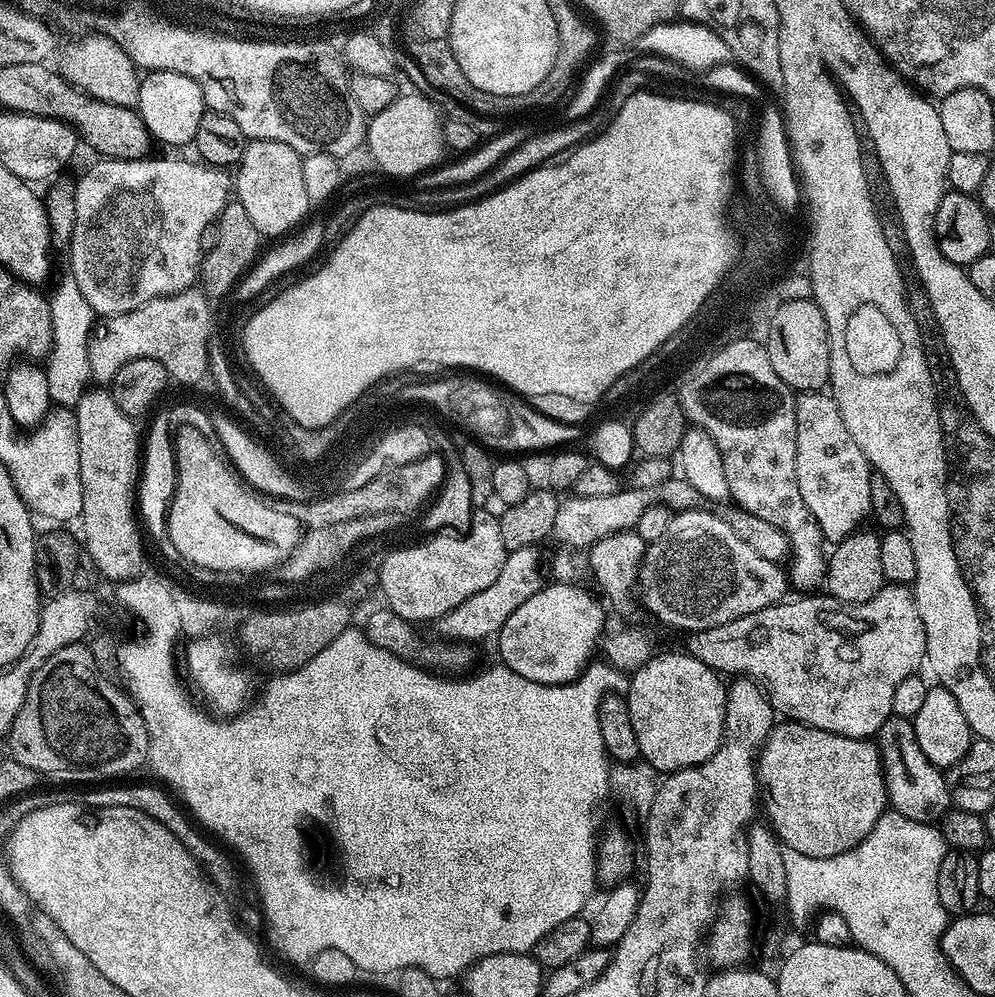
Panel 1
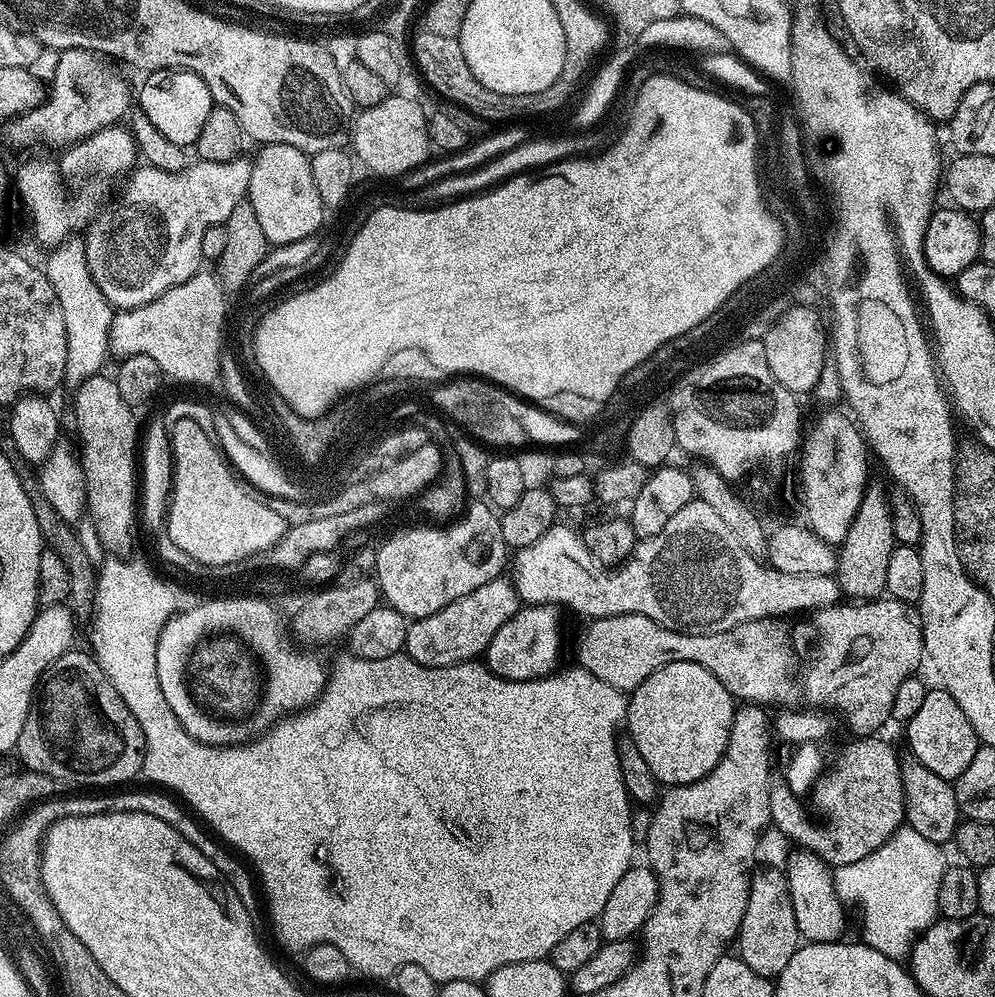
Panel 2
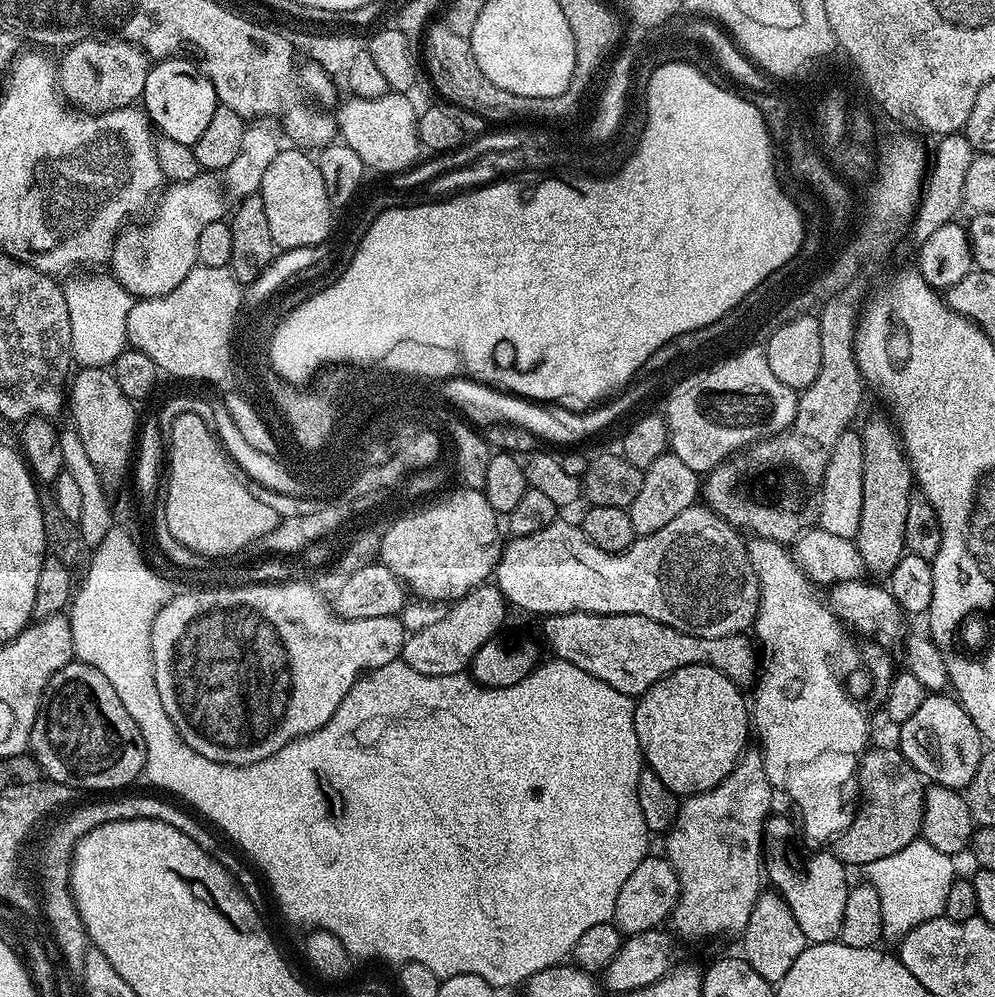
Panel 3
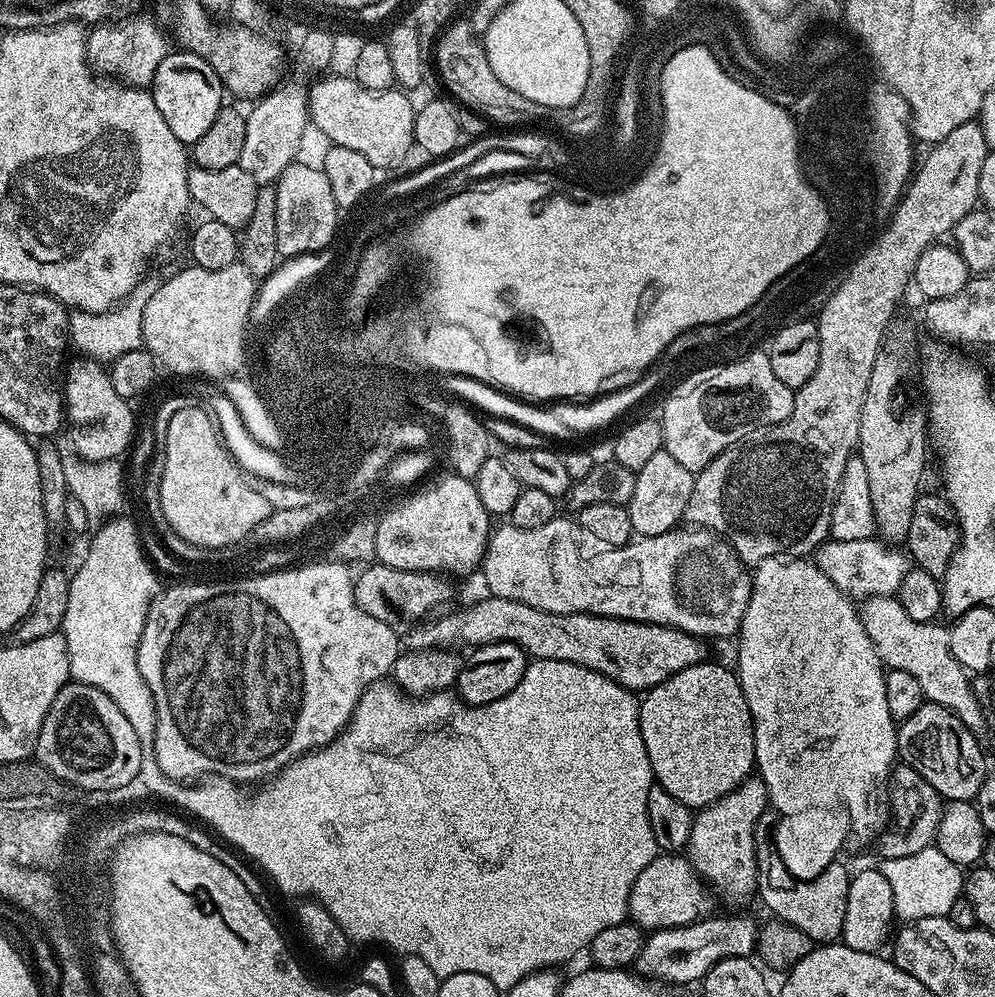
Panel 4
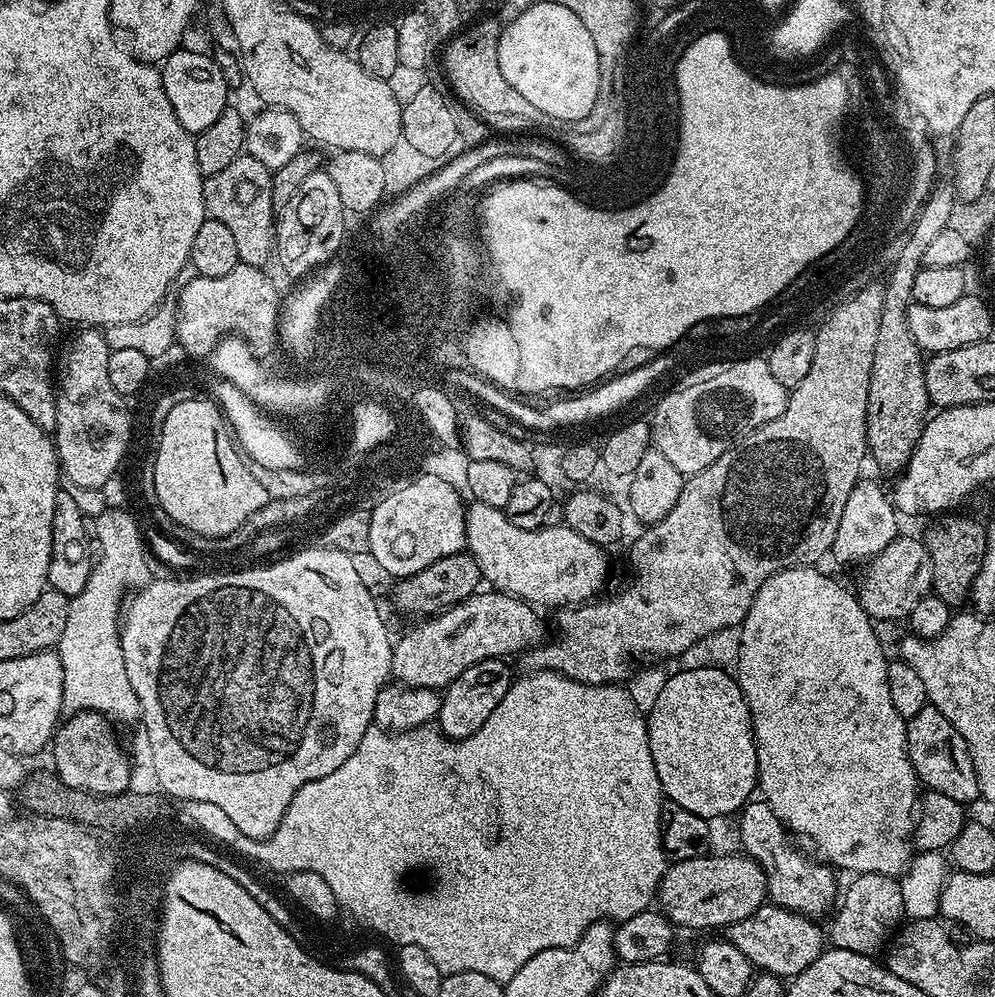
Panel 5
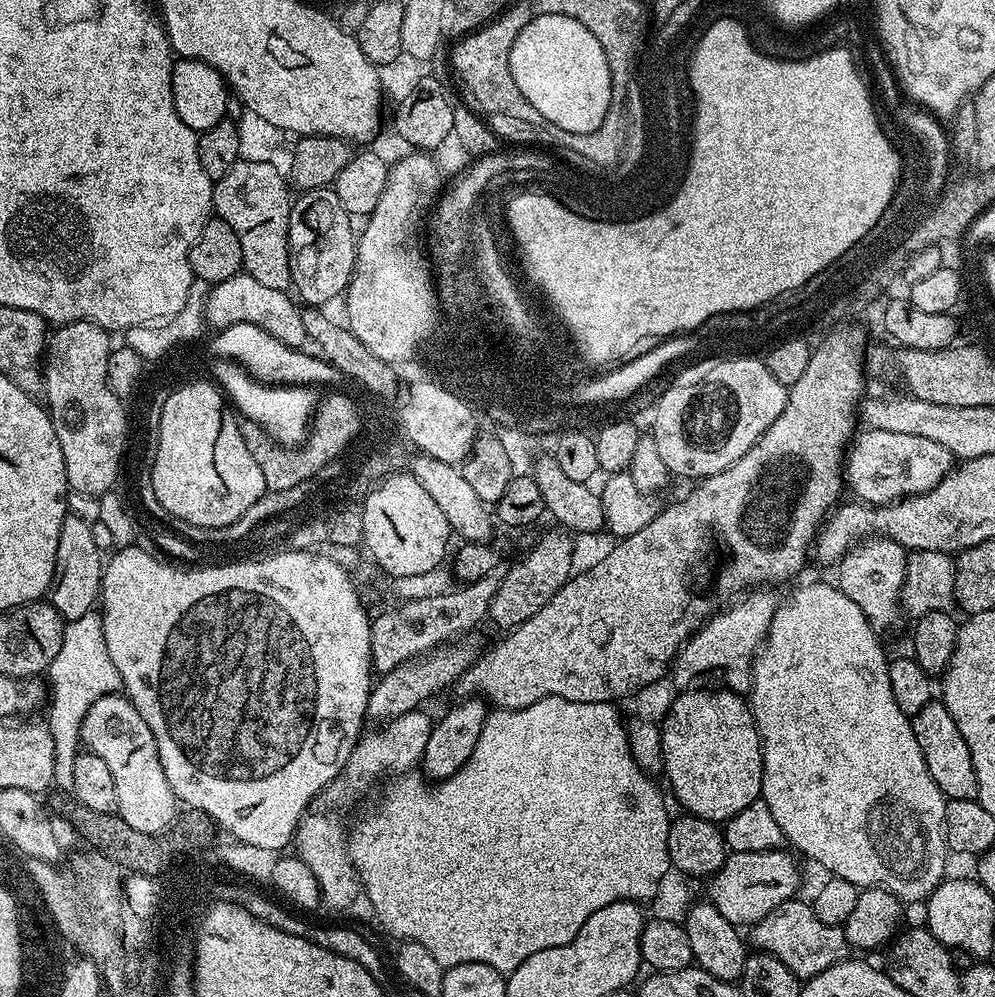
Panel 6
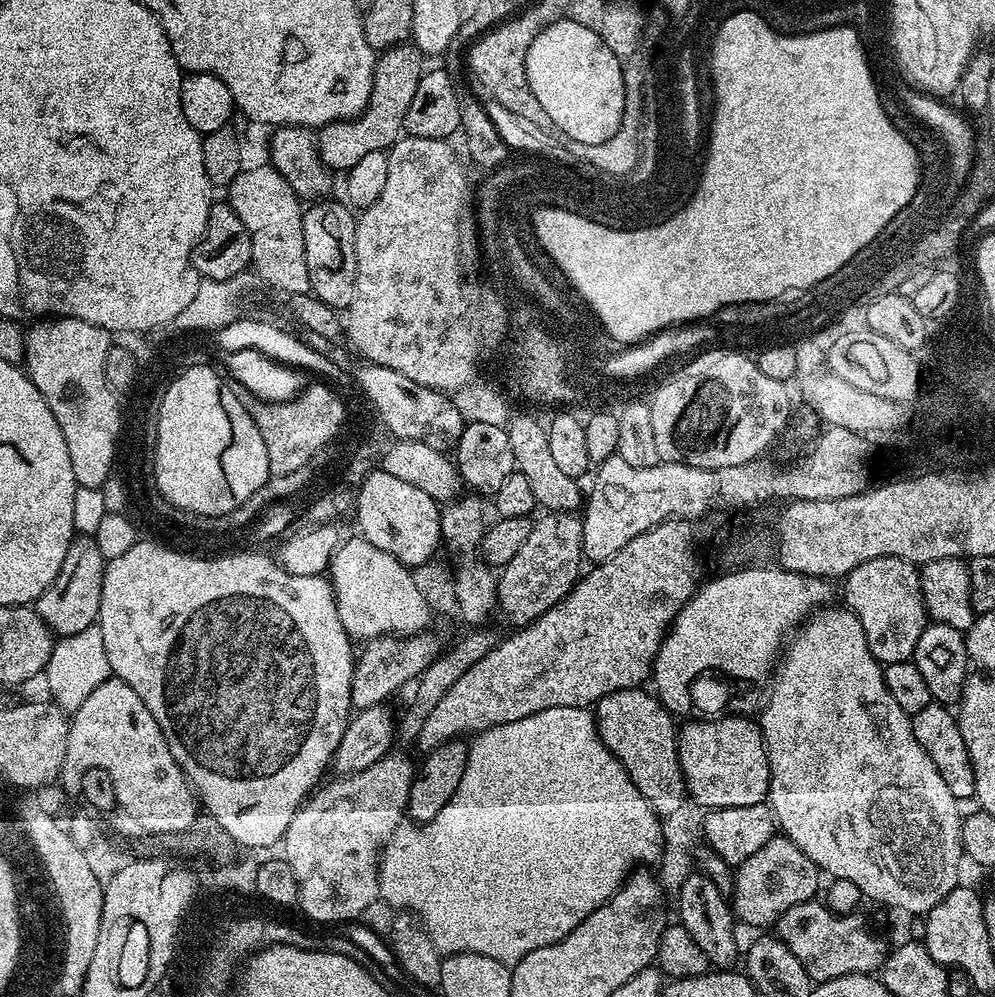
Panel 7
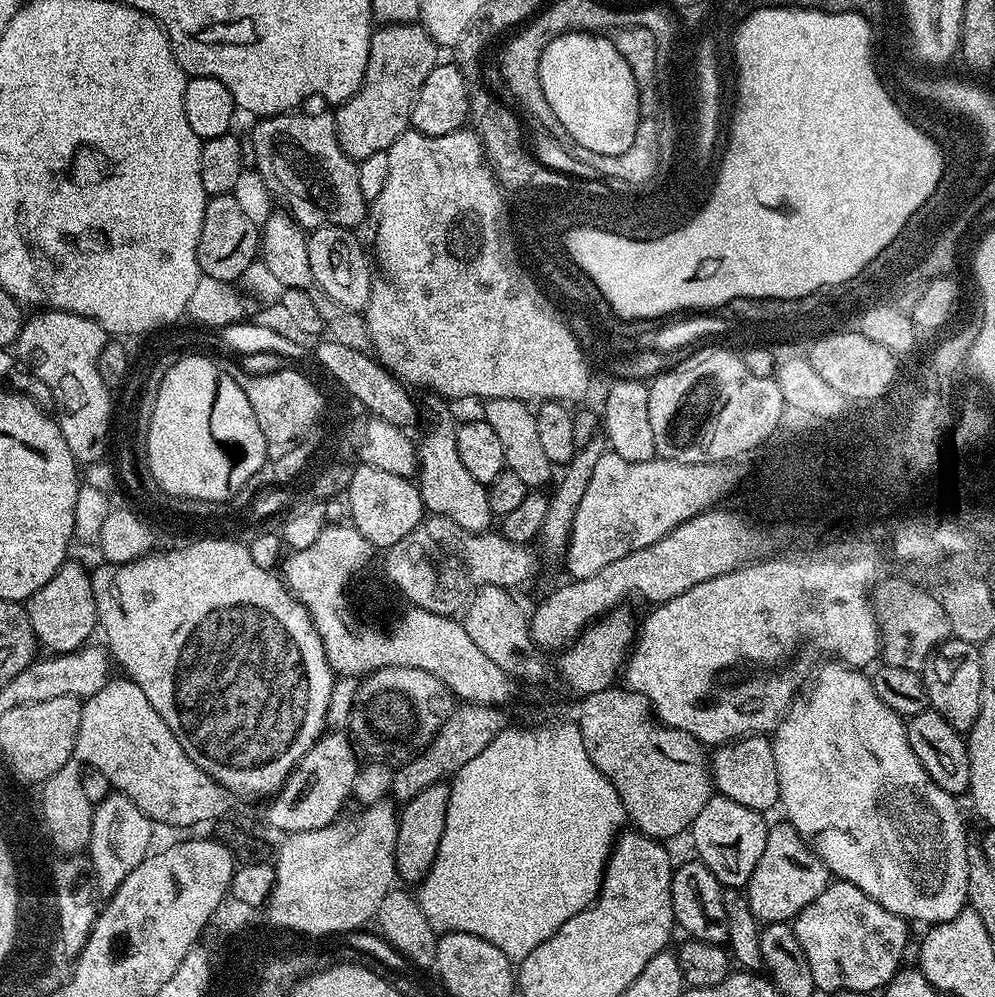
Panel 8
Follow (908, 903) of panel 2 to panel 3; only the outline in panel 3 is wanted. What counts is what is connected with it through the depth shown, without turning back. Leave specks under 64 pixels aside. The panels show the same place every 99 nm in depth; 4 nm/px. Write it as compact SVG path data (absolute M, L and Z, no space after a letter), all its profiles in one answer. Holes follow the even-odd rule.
M917 838L910 846L902 846L898 854L878 858L878 862L866 866L867 883L872 884L881 899L881 926L885 937L902 938L914 930L914 926L943 916L946 894L950 894L950 886L958 876L952 864L955 864L953 857L942 854L942 850L934 850L934 846Z

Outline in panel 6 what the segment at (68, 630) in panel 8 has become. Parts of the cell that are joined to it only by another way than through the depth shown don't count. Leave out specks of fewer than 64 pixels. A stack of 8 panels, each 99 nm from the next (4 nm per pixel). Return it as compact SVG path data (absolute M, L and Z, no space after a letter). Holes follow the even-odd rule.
M73 514L65 516L58 536L56 574L50 589L50 603L65 621L82 618L97 607L102 596L100 579L104 577L106 563L105 557L100 556L103 556L102 549L98 546L98 542L94 542L92 524Z

